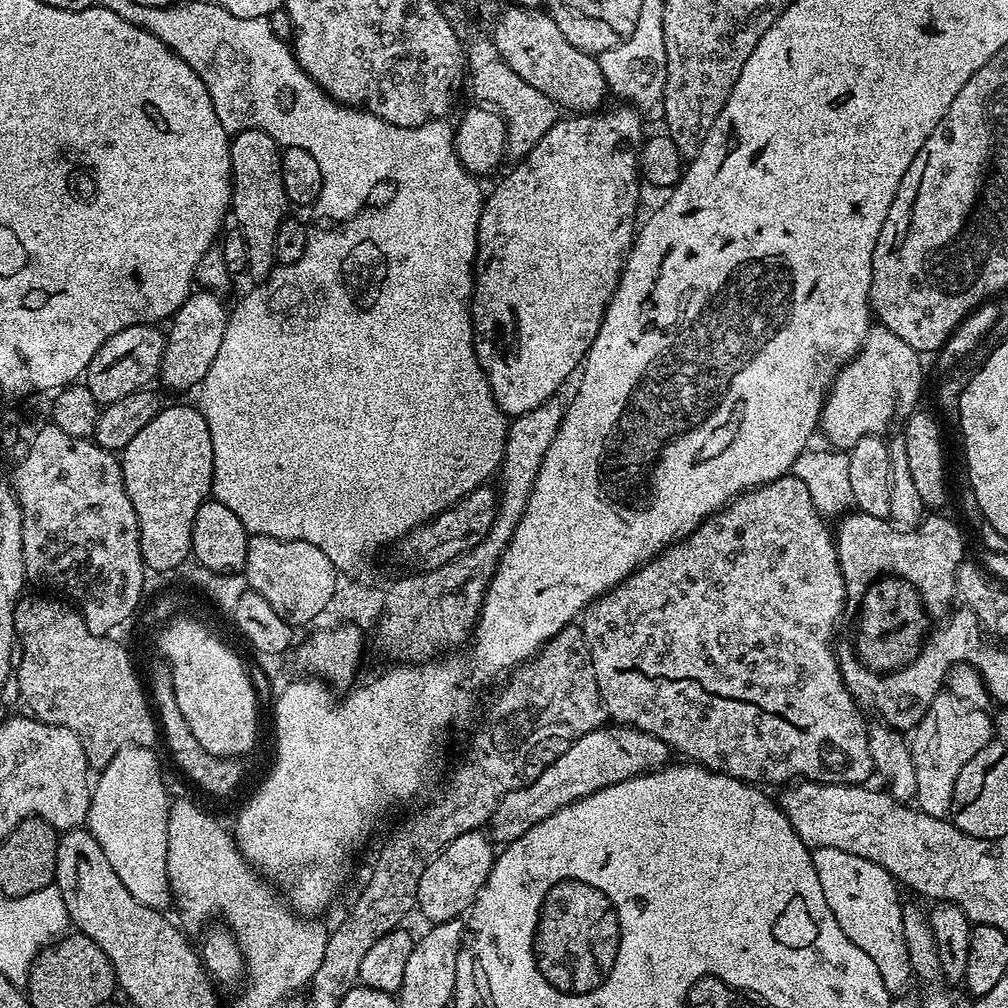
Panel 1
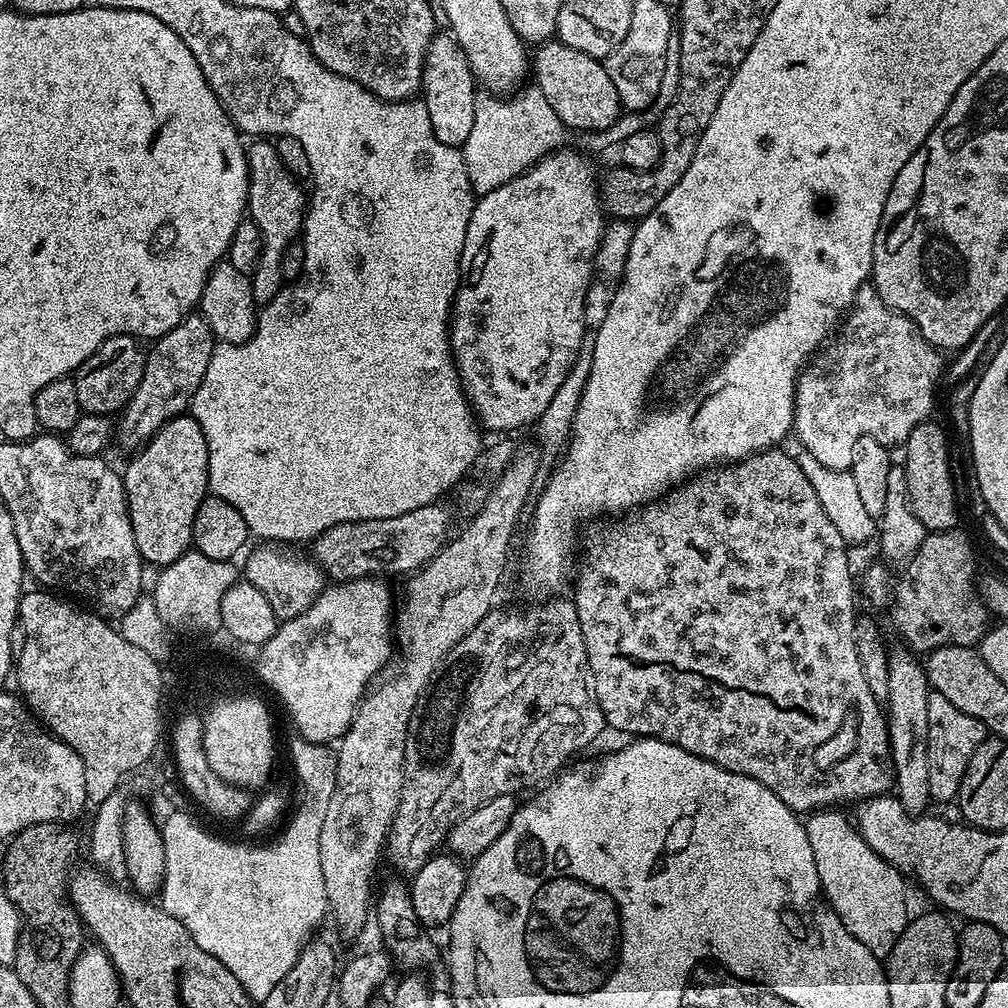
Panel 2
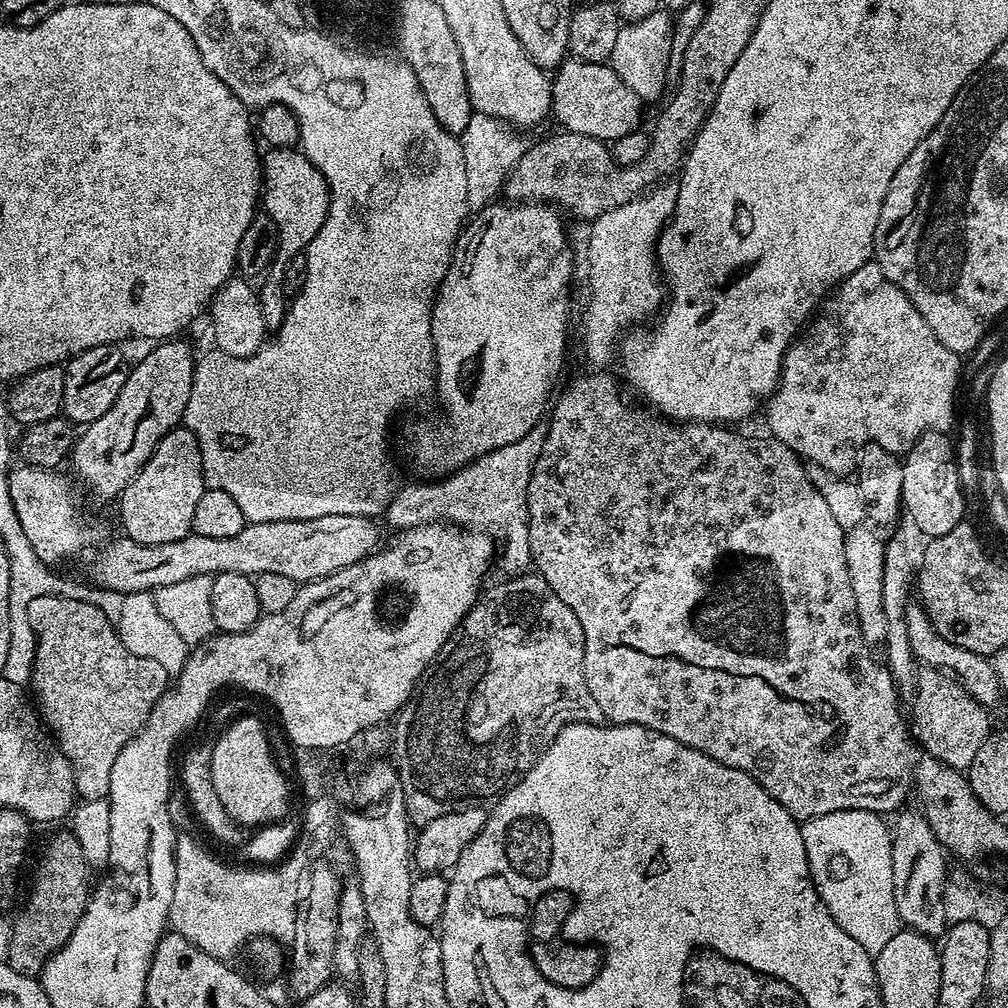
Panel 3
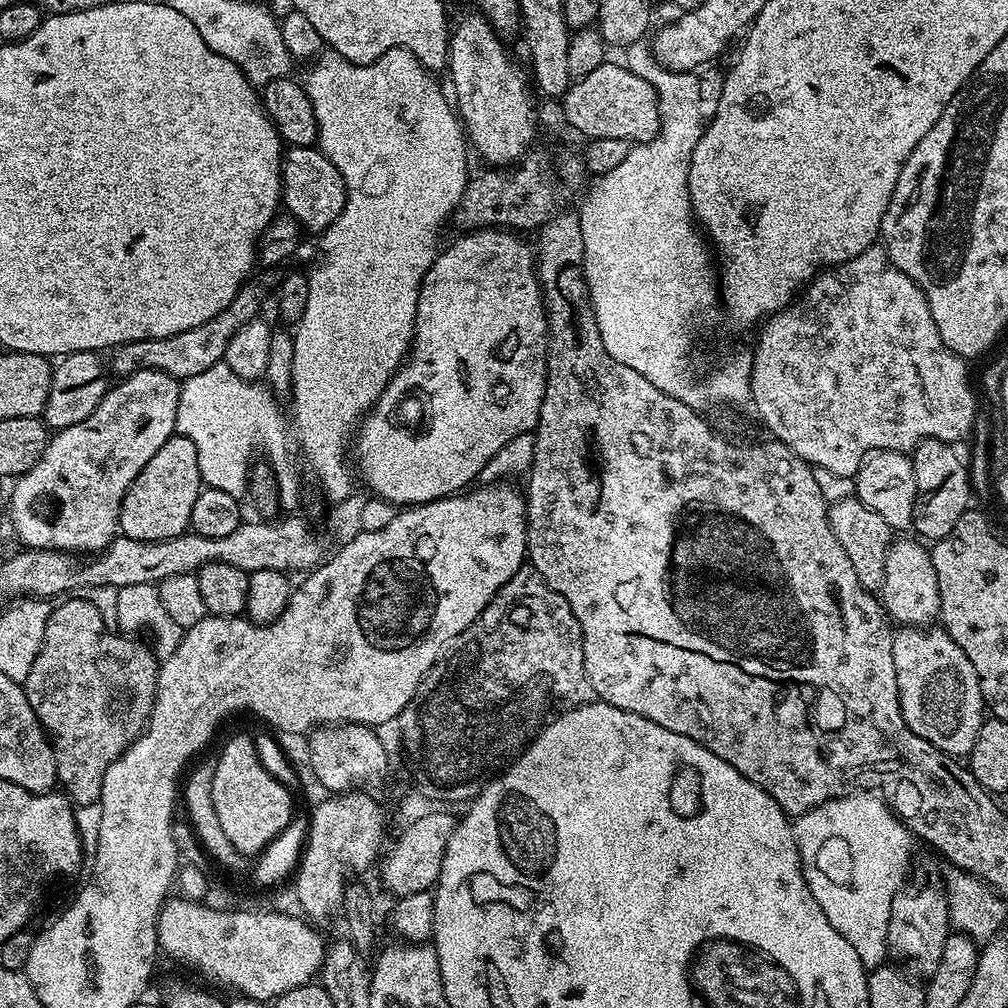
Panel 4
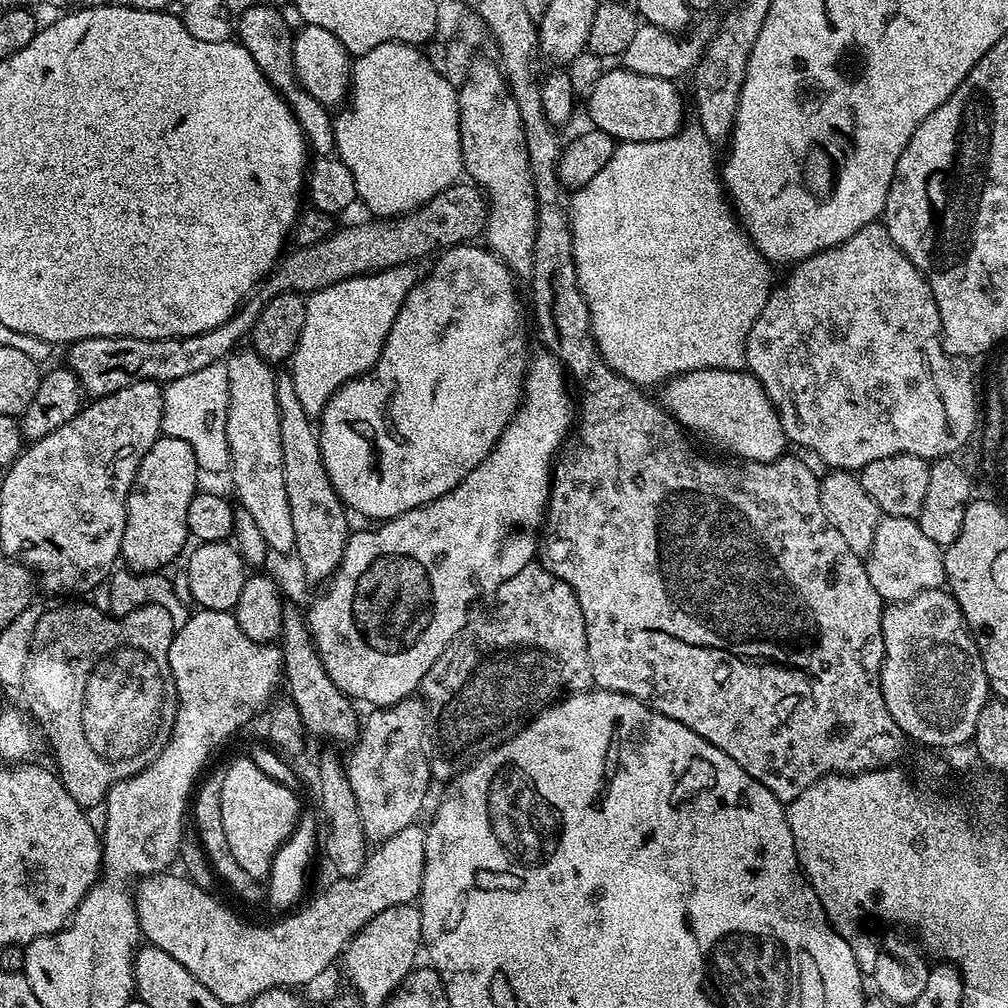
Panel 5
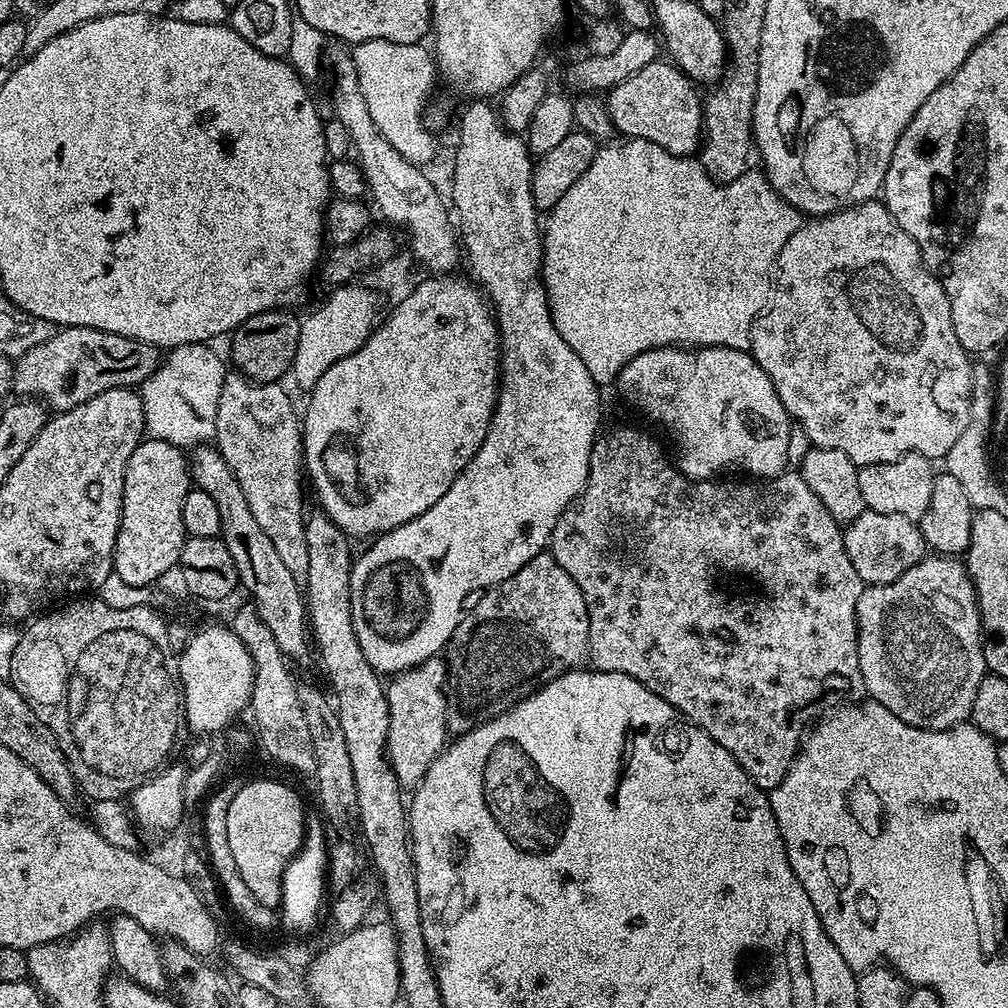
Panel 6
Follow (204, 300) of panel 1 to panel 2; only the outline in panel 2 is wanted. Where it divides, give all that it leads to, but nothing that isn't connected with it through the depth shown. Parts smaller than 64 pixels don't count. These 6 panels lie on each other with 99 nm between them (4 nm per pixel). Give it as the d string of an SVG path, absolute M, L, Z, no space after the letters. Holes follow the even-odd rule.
M199 314L185 316L181 324L174 326L174 330L159 337L147 349L144 373L142 382L138 382L138 390L134 390L130 402L119 413L114 428L115 443L120 443L124 448L132 448L131 450L139 449L166 422L185 415L198 386L202 386L206 366L210 366L213 347L214 337L210 326Z

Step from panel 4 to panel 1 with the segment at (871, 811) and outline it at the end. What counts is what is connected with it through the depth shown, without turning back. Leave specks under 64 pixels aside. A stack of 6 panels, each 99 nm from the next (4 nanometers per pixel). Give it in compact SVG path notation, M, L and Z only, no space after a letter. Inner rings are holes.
M818 848L812 852L814 870L818 870L818 882L822 882L822 894L826 894L826 906L830 906L830 914L838 918L838 926L842 926L842 934L860 947L869 958L878 966L878 974L882 974L882 982L886 990L899 994L909 983L913 983L912 967L908 957L908 946L904 943L902 930L902 914L904 908L900 904L898 882L882 866L870 862L866 858L858 858L858 854L850 854L846 850L833 848Z

